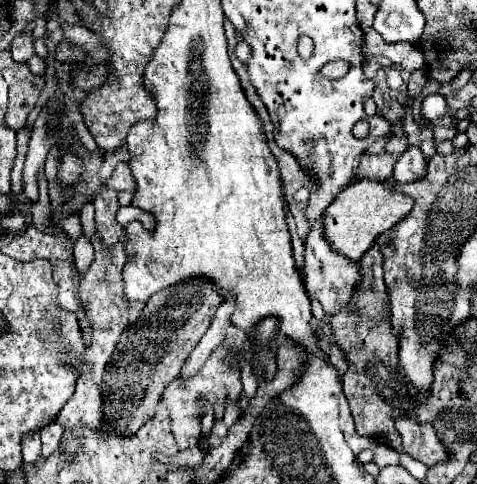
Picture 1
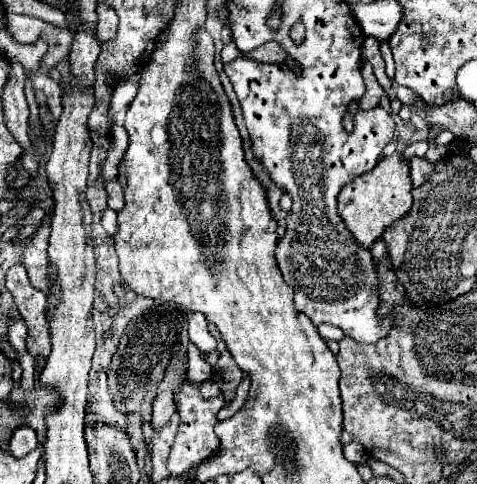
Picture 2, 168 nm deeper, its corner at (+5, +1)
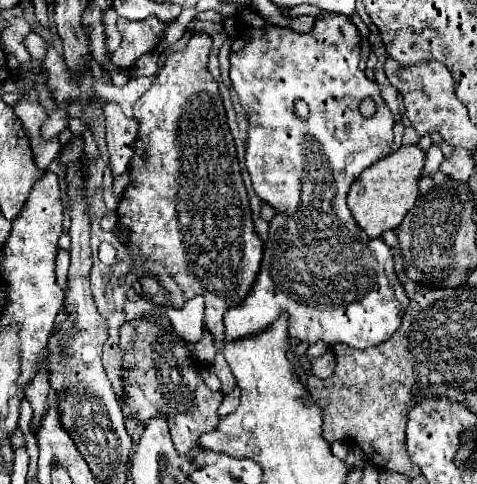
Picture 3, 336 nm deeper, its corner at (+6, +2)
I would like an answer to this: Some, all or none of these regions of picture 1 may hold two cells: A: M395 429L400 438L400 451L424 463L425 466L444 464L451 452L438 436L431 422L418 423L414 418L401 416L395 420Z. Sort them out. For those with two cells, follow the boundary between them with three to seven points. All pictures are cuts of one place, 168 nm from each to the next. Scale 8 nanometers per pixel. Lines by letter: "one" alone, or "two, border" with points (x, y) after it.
A: one

